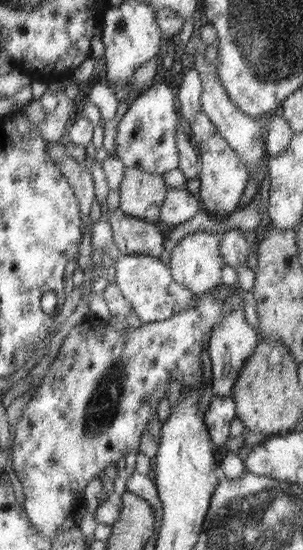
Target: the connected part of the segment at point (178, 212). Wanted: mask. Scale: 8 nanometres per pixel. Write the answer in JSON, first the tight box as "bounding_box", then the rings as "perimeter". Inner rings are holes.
{"bounding_box":[160,187,200,229],"perimeter":[[[175,187],[168,192],[160,212],[160,221],[170,229],[190,221],[200,213],[200,200],[189,193],[186,187]]]}

